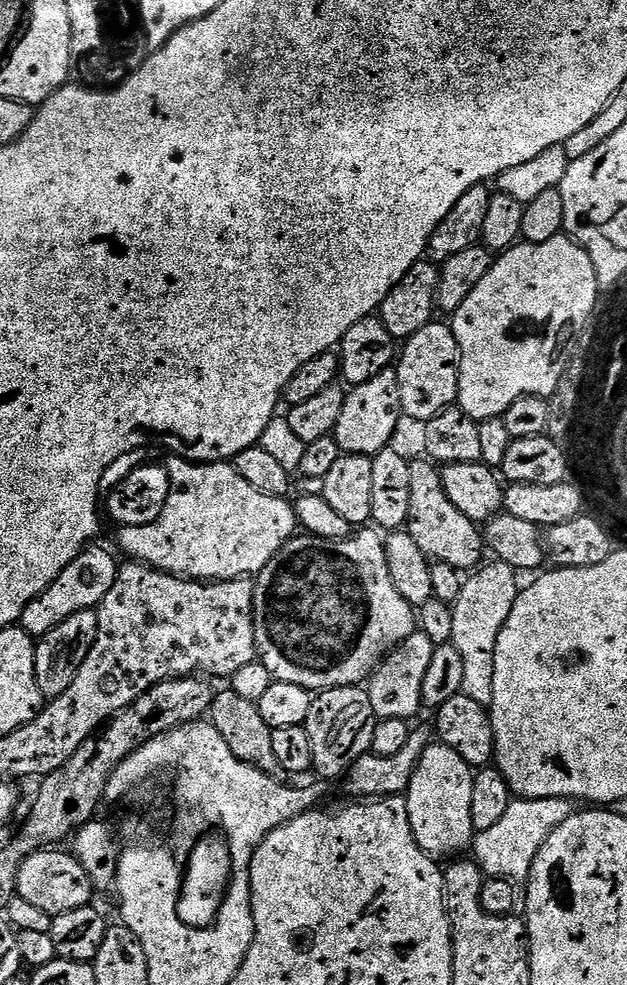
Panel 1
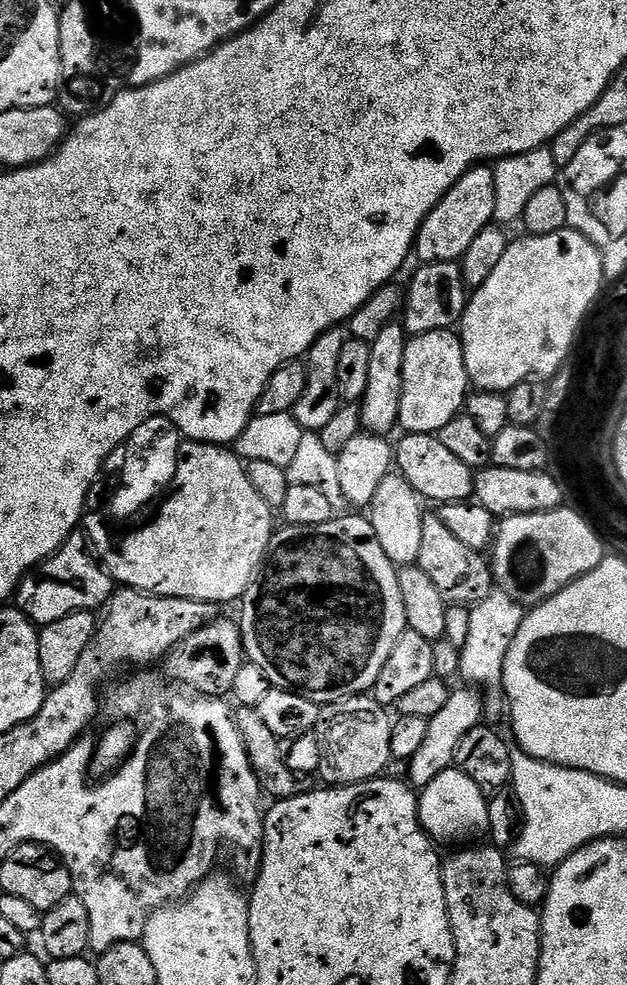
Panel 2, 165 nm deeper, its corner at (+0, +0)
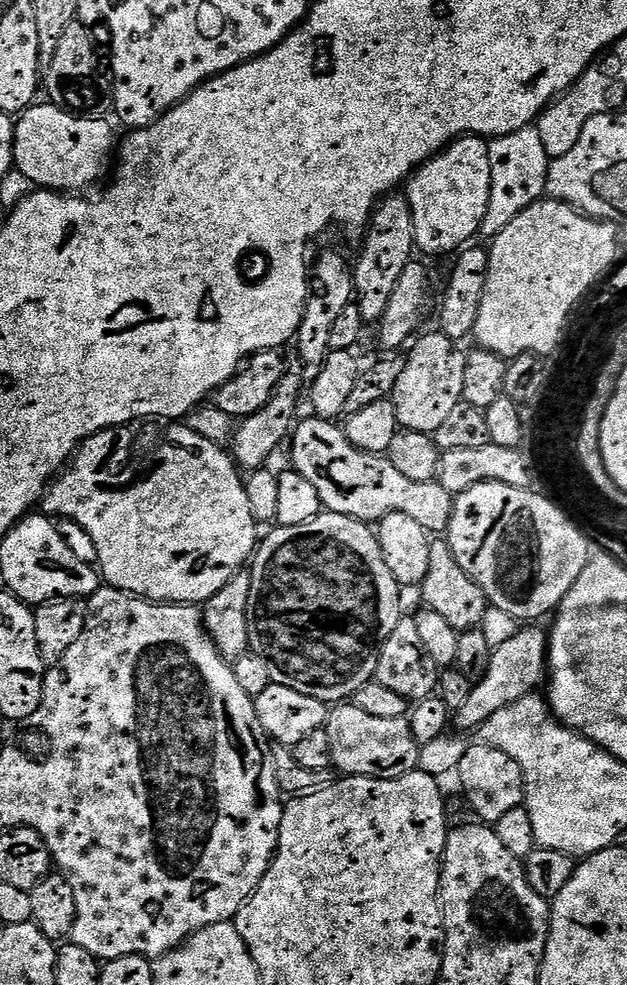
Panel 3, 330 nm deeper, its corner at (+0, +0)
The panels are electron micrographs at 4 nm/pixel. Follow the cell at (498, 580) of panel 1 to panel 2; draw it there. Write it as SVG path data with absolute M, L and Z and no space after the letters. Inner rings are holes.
M494 588L482 602L471 607L469 637L460 651L459 677L467 685L479 688L484 701L484 720L490 724L498 724L506 716L506 697L504 694L504 664L509 652L510 642L518 627L524 620L523 605L510 598L502 589Z

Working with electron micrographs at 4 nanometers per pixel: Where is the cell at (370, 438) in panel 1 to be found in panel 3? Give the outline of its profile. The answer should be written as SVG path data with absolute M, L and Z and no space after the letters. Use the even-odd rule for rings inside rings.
M389 194L385 196L377 205L367 232L368 238L364 242L360 261L357 259L354 264L354 292L358 297L358 308L360 304L361 310L359 311L369 321L372 319L376 322L387 311L388 303L398 286L399 279L402 278L402 272L406 270L408 264L413 263L412 252L417 251L414 238L414 218L408 205L407 195Z

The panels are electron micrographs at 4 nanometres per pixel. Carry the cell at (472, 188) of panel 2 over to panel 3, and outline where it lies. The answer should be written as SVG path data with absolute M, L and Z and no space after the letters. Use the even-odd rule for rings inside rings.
M461 136L416 170L407 181L406 195L414 218L417 249L428 256L459 253L465 245L475 241L472 239L478 236L490 206L488 140L482 136Z

